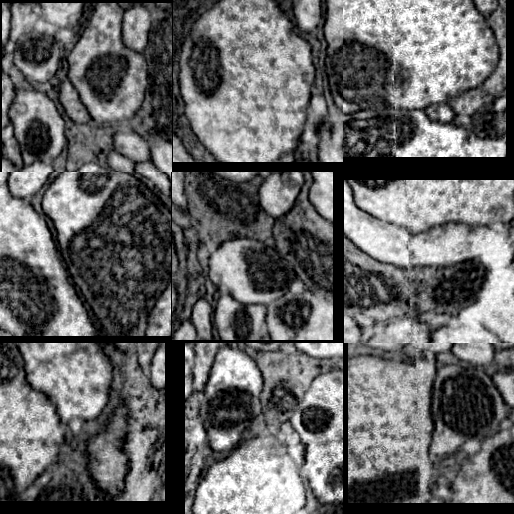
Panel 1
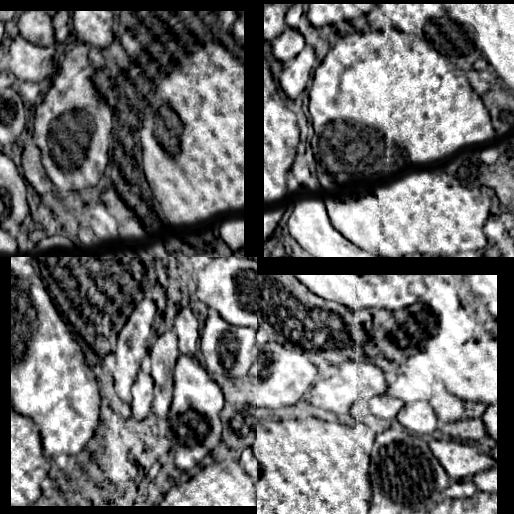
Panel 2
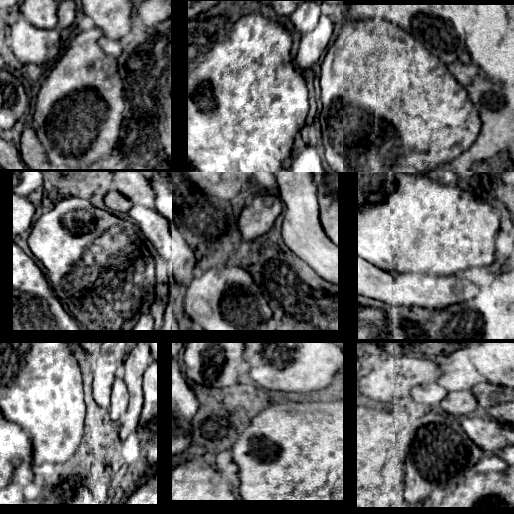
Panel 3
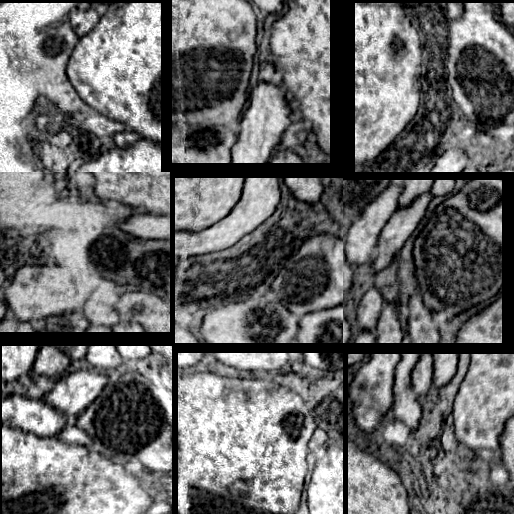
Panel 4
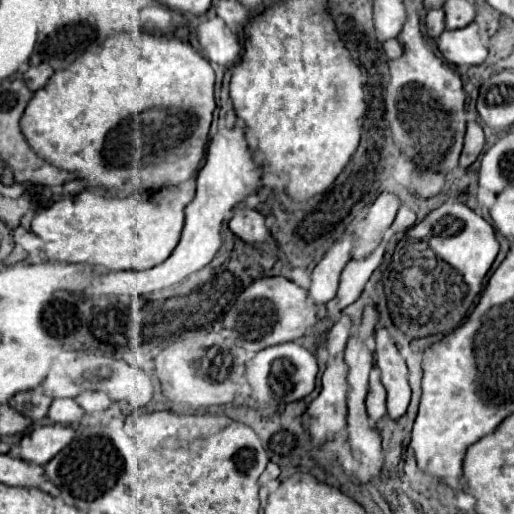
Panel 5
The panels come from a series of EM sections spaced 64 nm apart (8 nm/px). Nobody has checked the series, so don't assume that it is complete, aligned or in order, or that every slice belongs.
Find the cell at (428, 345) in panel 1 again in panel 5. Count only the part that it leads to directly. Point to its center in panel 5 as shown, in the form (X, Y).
(90, 401)

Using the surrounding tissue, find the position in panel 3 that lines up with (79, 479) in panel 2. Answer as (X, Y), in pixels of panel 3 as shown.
(59, 484)

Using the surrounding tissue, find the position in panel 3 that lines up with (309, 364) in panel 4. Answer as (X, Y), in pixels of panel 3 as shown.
(241, 385)

